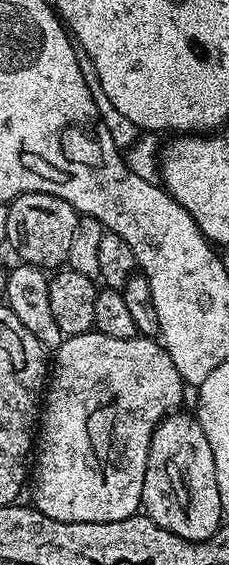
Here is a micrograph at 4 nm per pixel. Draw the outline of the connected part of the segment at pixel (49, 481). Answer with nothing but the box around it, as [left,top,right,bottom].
[35,329,186,522]

